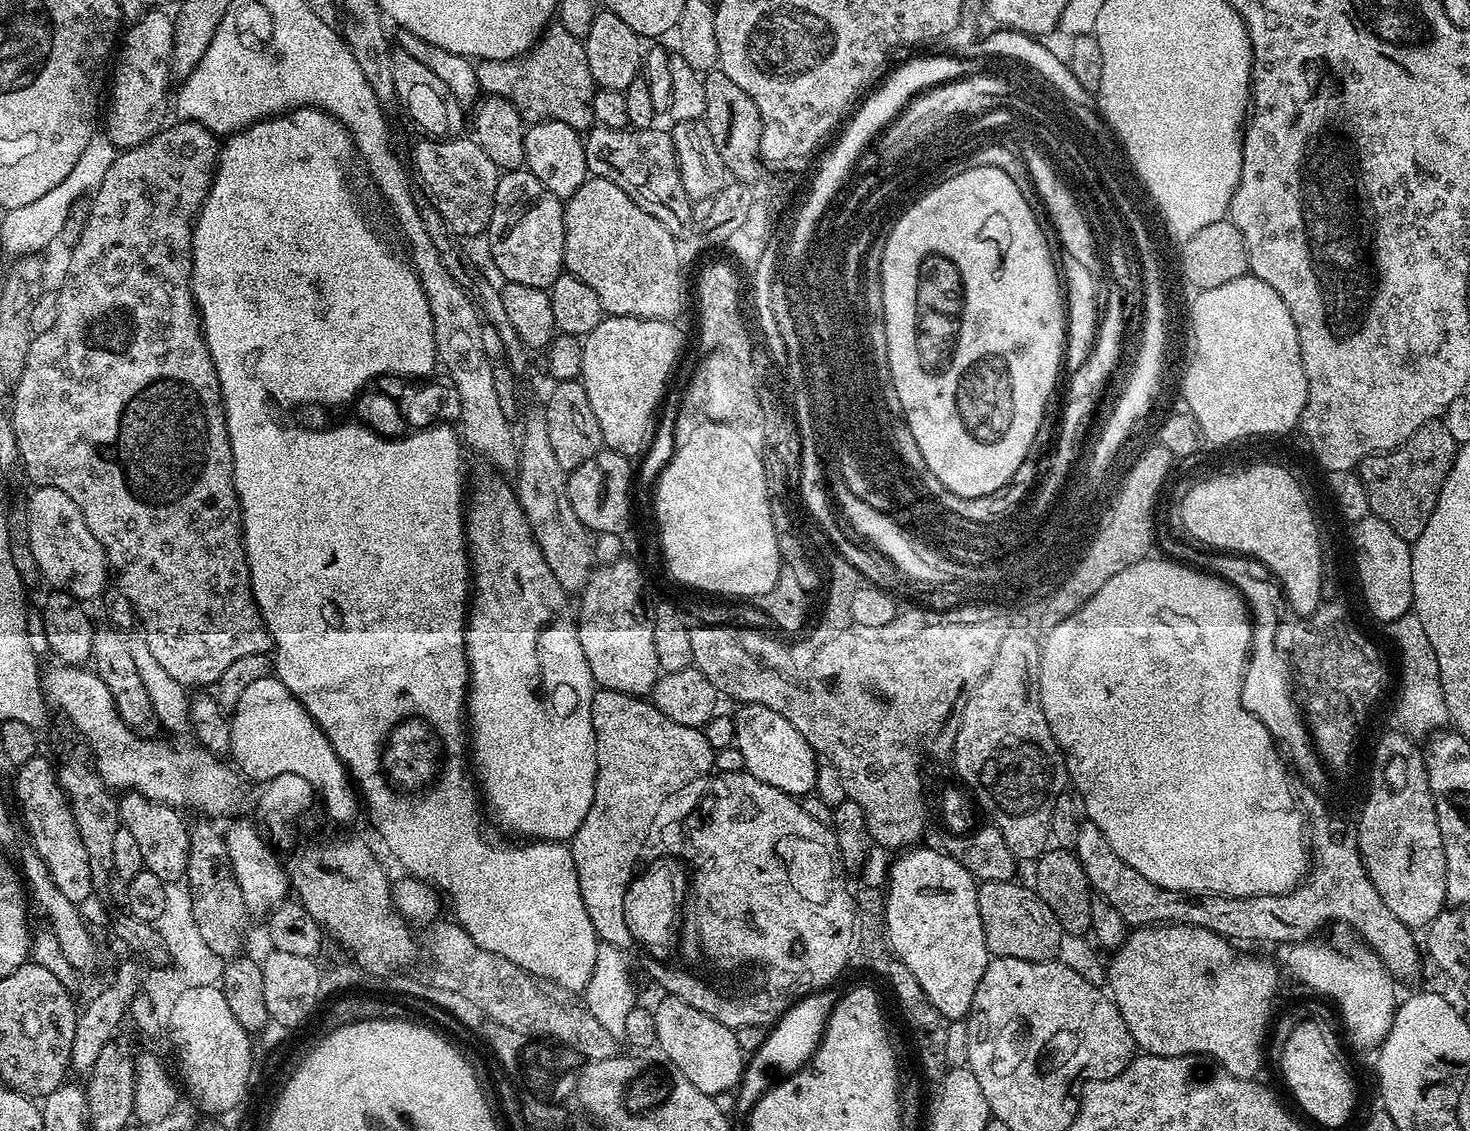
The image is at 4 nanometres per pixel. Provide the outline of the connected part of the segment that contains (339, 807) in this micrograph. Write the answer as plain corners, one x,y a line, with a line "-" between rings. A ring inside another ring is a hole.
275,674
256,679
243,691
230,712
230,721
230,756
232,760
236,759
235,767
245,777
248,775
252,782
261,782
280,774
298,774
310,782
321,801
324,799
330,819
348,824
355,818
358,793
352,777
338,758
334,746
330,746
324,731

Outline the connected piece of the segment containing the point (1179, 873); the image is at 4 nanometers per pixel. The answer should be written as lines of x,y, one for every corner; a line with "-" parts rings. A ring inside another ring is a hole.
1171,558
1152,559
1142,559
1121,573
1114,574
1107,588
1080,612
1080,616
1056,628
1045,649
1044,665
1038,681
1040,702
1056,744
1064,754
1071,787
1073,784
1080,791
1084,799
1083,815
1092,820
1098,830
1102,830
1114,854
1118,854
1126,866
1134,866
1142,878
1166,890
1181,894
1193,892
1196,898
1281,896
1293,892
1307,876
1310,867
1310,832
1306,820
1304,824
1303,814
1296,809
1296,800
1292,797
1292,788
1284,773
1285,761
1276,741
1266,726
1262,726
1262,722
1258,722
1258,718
1254,718
1254,714
1242,706
1240,695
1244,670
1248,667
1248,657
1252,651
1253,619
1249,615
1249,608
1236,588
1212,572
1199,572
1196,568
1190,568
1194,566

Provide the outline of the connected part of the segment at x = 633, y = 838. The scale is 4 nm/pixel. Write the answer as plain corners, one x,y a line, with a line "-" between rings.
600,688
594,694
594,698
592,699
592,725
594,726
594,734
596,735
596,761
598,762
596,785
594,786
594,802
590,802
590,810
586,810
586,818
582,818
582,826
578,826
578,830
572,836
570,847
572,857
574,858
574,866
578,870
578,886
582,890
582,902
586,902
586,914
590,914
590,922
594,922
594,930
596,931
597,937
599,937
603,943
609,944
610,946
628,950
631,949
630,946
633,947
634,941
630,928
626,924
623,903
626,899
628,884
631,883
634,873
637,871
636,859
639,858
640,851
643,850
644,843
648,840
648,835
650,835
651,832
653,835
656,811
660,809
660,802
665,800
667,796
674,795
678,790
682,790
682,786
694,782
699,776
707,776
713,771
714,749
710,746
710,742
704,736
701,729
682,726
682,722
670,722
670,718
666,718
666,714
659,712
655,704
649,702
647,699
639,696
627,696
618,690
610,690
609,688

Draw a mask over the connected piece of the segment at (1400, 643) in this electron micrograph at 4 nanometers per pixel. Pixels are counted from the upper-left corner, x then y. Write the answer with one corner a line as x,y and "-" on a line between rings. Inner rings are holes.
1411,612
1391,621
1387,628
1400,654
1400,680
1394,702
1397,729
1415,740
1429,737
1449,723
1445,692
1441,686
1441,671
1438,669
1438,656
1434,654
1430,638
1427,637
1416,613

